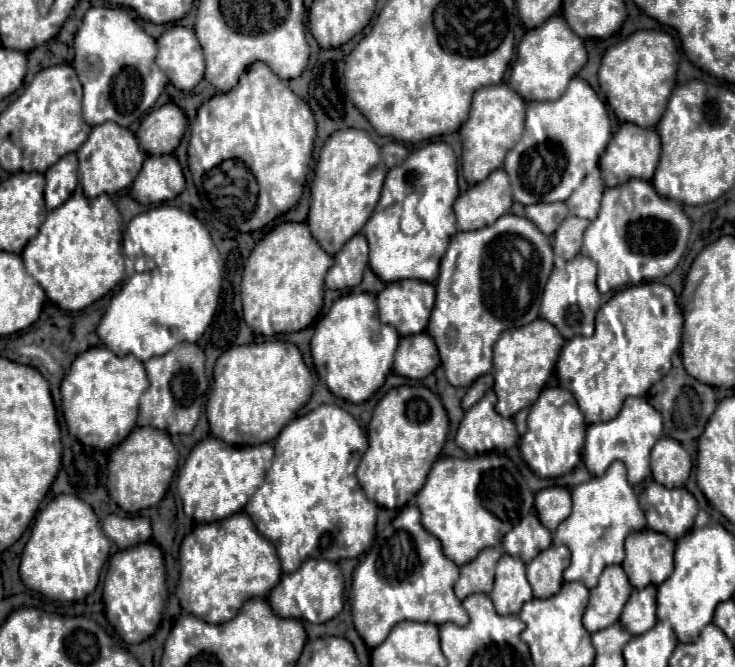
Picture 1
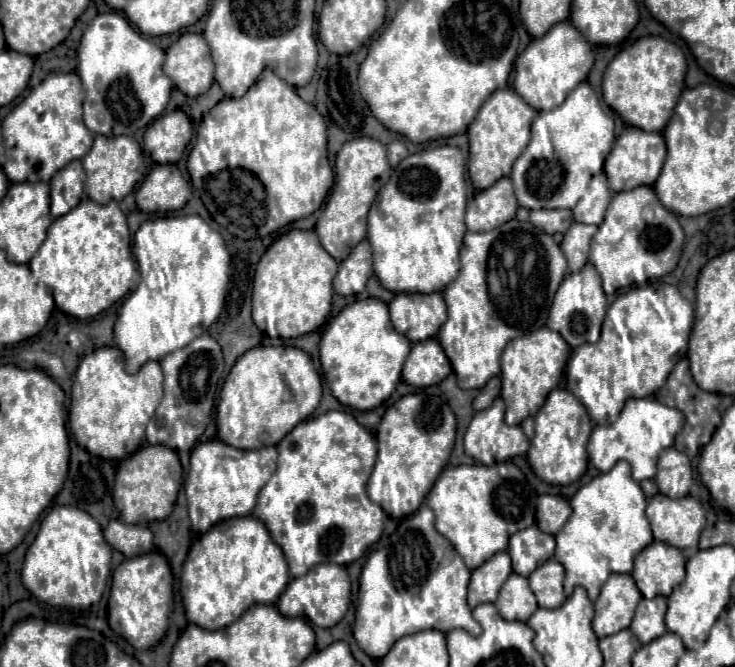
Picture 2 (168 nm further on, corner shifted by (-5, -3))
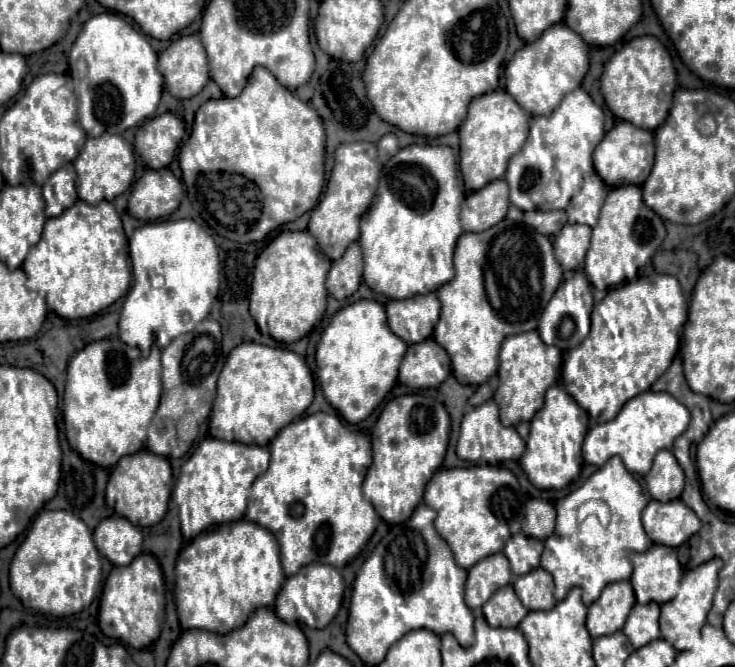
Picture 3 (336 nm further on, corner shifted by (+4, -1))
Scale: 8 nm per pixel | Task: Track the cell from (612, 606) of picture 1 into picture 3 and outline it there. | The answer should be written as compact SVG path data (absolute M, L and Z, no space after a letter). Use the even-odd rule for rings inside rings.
M612 582L608 584L600 598L588 606L588 620L586 628L592 638L600 634L612 634L612 630L622 630L630 608L634 606L636 598L632 594L630 582Z

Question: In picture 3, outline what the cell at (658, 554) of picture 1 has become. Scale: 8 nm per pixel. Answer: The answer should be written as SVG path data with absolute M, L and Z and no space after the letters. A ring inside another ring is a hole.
M654 544L646 552L632 556L634 572L630 584L636 592L638 602L664 604L676 596L682 566L676 558L676 550Z

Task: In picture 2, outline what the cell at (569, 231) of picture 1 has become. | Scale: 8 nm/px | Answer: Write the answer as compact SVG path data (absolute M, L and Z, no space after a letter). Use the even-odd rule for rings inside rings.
M573 224L565 232L565 238L561 242L561 250L567 258L571 272L579 272L587 264L589 244L591 244L591 238L595 232L597 232L597 226L589 226L589 224Z

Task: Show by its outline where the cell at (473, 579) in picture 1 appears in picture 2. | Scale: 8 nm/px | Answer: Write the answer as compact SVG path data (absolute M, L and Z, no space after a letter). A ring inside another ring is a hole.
M499 552L489 558L481 568L475 568L469 582L469 606L475 608L483 602L495 602L501 584L509 578L511 572L511 558L507 552Z

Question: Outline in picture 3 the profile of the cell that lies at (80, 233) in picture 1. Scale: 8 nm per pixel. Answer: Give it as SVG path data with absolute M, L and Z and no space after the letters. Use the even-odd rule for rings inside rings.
M78 200L74 206L64 210L64 214L56 218L48 218L44 224L42 238L28 252L22 270L28 276L28 282L34 290L42 292L50 310L54 310L62 318L86 318L116 302L132 282L132 272L128 268L128 238L122 230L120 216L116 214L110 202L100 202L96 206Z

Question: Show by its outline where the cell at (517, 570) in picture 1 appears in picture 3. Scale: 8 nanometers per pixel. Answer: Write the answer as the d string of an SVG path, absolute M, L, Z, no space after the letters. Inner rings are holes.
M506 584L500 590L496 590L496 594L492 594L492 598L482 606L482 612L490 626L504 626L504 628L518 626L520 620L528 614L524 604L516 596L512 584Z

